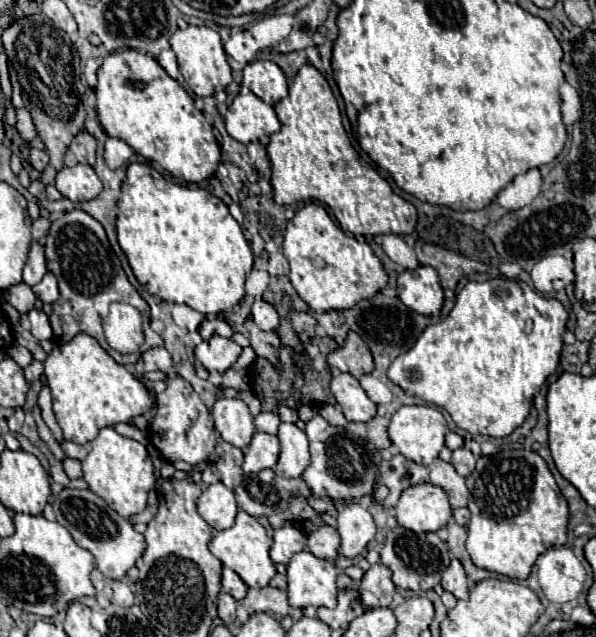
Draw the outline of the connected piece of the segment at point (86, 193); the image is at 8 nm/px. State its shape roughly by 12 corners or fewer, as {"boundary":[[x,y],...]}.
{"boundary":[[90,164],[64,166],[54,186],[72,202],[92,200],[102,182]]}

